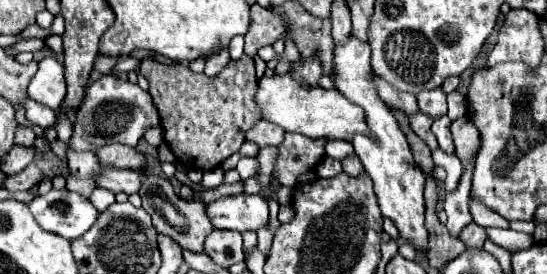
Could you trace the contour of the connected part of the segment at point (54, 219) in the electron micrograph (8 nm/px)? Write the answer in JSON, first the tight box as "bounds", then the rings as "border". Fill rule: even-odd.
{"bounds":[28,188,98,240],"border":[[[66,188],[36,196],[28,206],[40,228],[68,240],[80,238],[80,234],[84,234],[98,218],[98,210],[90,200]]]}

